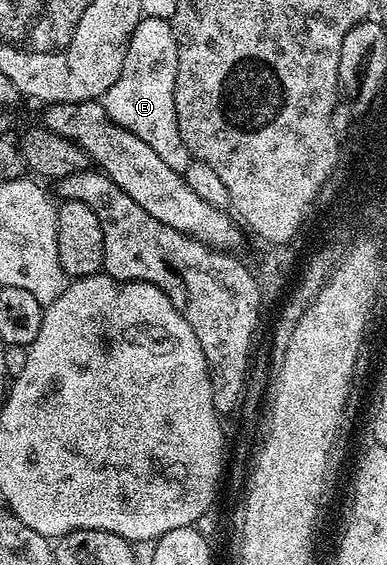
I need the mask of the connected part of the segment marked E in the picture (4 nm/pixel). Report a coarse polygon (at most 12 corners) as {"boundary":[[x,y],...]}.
{"boundary":[[141,18],[104,112],[170,169],[190,156],[178,129],[178,45]]}

